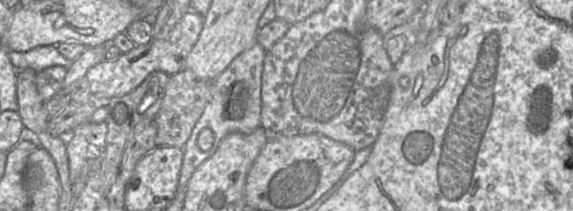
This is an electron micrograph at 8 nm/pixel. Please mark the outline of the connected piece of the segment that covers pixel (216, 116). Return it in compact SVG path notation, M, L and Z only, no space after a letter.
M255 42L235 57L212 82L205 110L183 146L183 162L179 175L179 189L186 191L195 169L218 148L230 133L250 134L261 126L261 76L266 49Z

